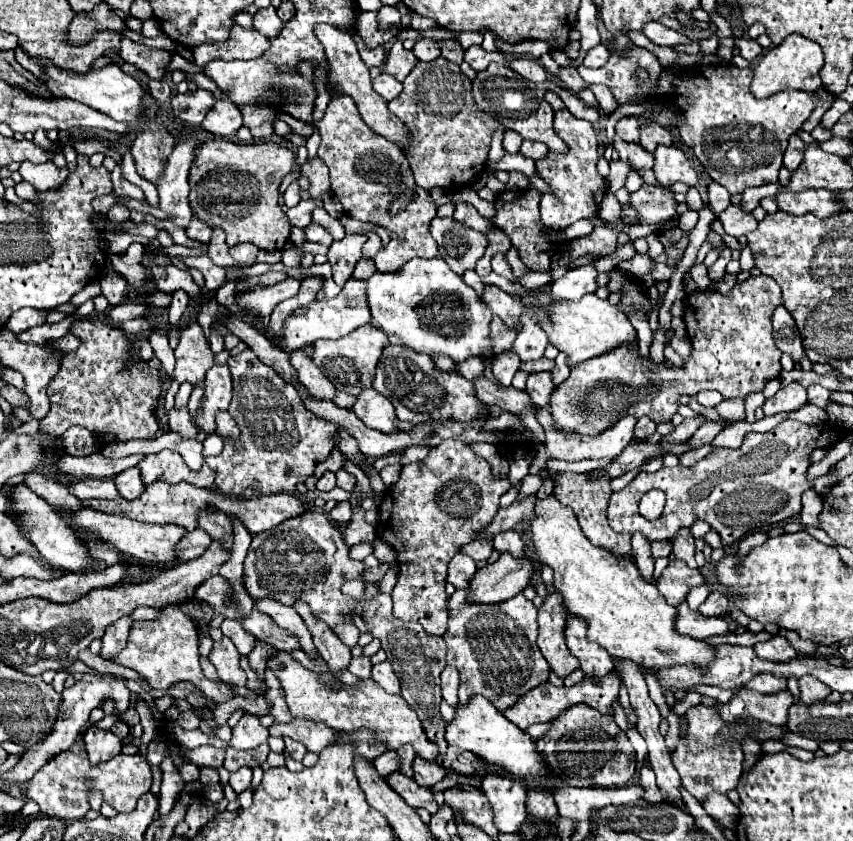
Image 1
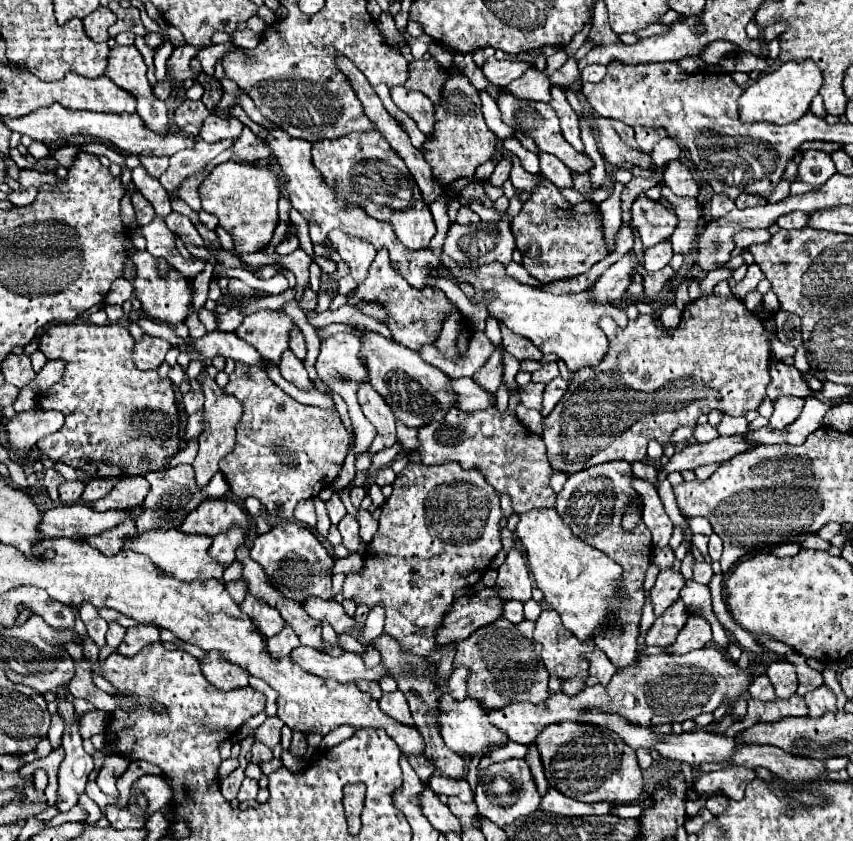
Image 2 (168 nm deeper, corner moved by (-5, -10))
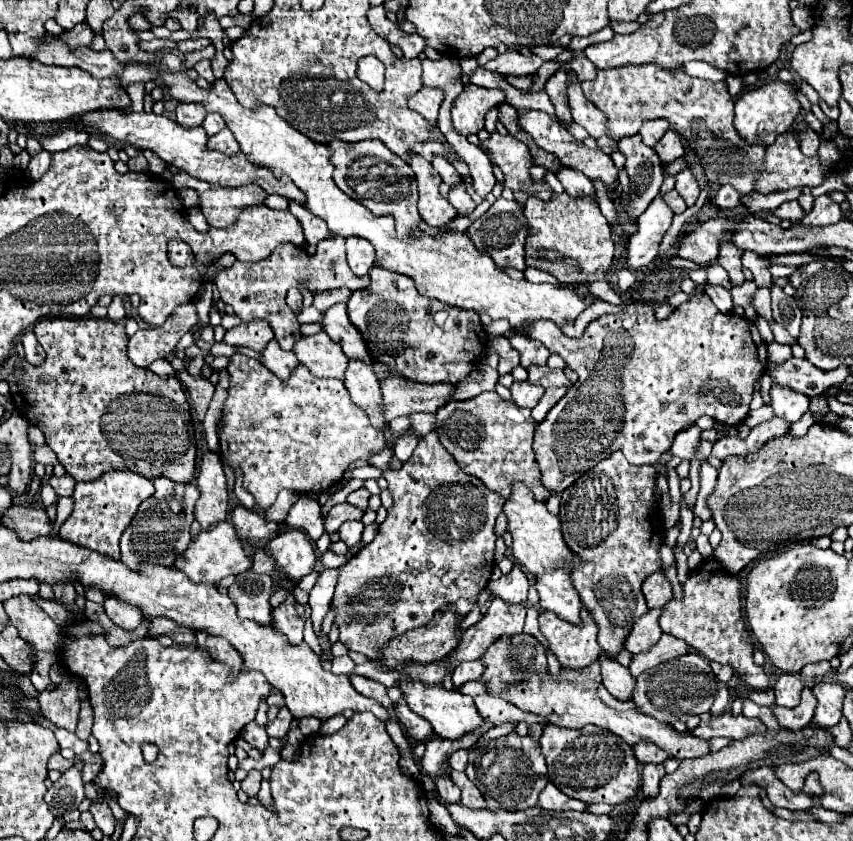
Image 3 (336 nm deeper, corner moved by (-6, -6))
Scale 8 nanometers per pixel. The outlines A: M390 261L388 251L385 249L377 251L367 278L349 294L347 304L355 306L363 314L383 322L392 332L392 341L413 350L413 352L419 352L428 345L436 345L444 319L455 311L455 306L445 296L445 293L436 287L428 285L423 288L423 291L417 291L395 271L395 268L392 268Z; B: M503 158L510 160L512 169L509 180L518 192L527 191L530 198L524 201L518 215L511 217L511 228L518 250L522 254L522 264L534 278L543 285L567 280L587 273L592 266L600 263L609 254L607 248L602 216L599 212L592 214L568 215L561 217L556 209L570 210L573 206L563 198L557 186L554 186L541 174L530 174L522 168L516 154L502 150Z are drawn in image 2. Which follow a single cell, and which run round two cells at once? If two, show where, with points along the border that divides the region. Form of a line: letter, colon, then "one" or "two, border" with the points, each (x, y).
A: two, border (356, 306), (361, 302), (378, 303), (384, 310), (382, 321)
B: one

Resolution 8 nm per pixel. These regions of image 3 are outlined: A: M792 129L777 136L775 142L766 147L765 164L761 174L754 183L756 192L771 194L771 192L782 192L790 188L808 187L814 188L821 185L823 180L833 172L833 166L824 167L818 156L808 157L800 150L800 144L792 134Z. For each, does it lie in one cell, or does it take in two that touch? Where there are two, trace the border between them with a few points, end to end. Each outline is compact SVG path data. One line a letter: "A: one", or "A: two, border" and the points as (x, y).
A: one

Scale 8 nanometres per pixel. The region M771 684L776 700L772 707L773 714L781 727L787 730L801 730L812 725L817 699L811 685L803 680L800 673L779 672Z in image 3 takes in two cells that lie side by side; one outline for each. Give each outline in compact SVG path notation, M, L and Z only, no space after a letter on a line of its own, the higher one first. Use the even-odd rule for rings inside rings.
M779 672L778 675L777 682L774 678L771 684L775 690L775 704L778 707L795 708L800 702L800 694L806 684L805 680L800 673Z
M805 684L800 694L800 702L795 708L772 707L773 714L781 727L787 730L801 730L805 726L812 725L813 713L817 707L817 699L812 692L812 687Z

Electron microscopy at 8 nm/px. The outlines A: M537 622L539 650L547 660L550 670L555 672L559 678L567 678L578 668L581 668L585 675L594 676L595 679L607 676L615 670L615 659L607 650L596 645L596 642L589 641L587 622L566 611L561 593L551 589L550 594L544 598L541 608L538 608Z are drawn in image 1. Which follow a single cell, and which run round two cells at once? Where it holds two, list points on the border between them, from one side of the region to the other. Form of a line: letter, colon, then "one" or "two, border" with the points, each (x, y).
A: two, border (566, 611), (563, 635), (568, 650), (579, 662), (580, 667)

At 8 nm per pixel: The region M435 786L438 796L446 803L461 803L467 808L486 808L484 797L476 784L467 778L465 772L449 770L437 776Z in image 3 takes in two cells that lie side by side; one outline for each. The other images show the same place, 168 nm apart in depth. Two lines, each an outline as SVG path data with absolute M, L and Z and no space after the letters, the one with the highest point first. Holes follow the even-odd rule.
M449 770L447 775L452 779L453 784L457 785L461 790L461 804L464 804L467 808L486 808L480 789L476 784L469 781L465 772Z
M447 773L437 776L435 779L435 786L438 796L446 803L460 803L461 790L457 785L453 784L452 779Z

